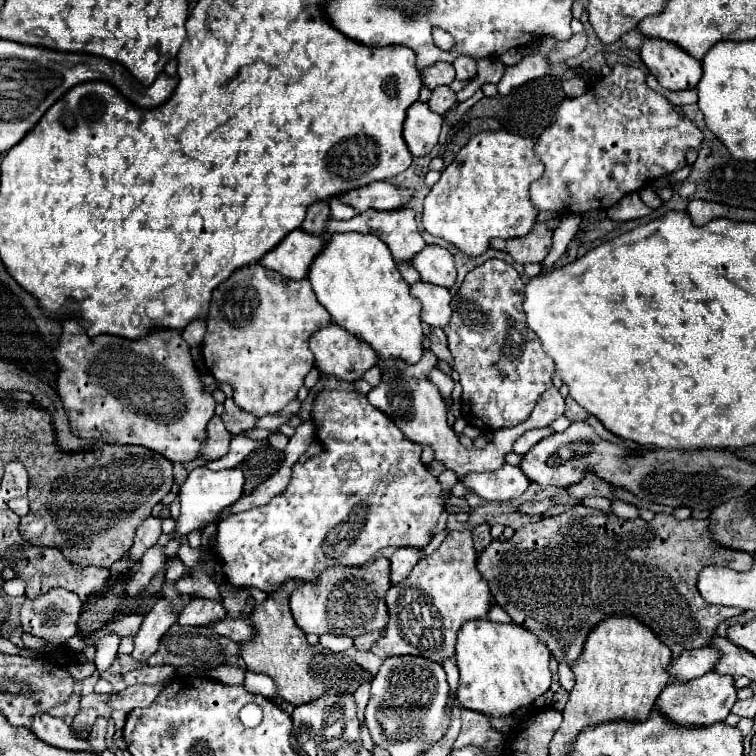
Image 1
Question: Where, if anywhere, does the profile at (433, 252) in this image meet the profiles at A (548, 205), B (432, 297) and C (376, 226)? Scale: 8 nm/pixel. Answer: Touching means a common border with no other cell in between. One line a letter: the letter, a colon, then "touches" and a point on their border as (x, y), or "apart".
A: apart
B: touches (435, 284)
C: touches (417, 252)

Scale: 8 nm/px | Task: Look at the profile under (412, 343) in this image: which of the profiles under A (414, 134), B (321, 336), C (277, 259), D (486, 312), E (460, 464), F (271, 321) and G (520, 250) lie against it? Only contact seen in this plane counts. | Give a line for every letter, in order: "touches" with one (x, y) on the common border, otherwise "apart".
A: apart
B: touches (356, 336)
C: touches (313, 259)
D: apart
E: touches (401, 360)
F: touches (318, 299)
G: apart

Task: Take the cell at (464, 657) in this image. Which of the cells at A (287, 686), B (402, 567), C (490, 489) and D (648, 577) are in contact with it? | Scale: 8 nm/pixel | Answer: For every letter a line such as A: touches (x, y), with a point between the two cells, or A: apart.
A: apart
B: apart
C: apart
D: touches (534, 634)

